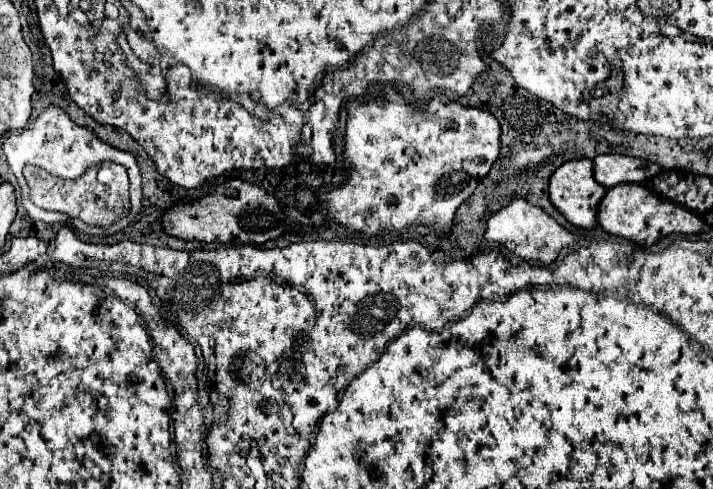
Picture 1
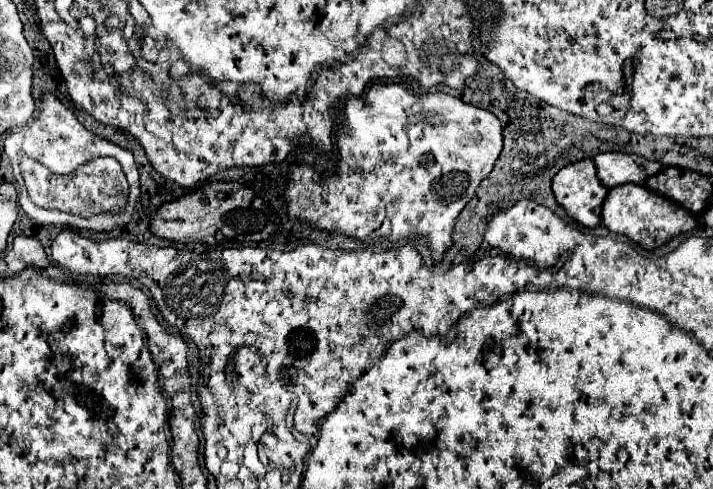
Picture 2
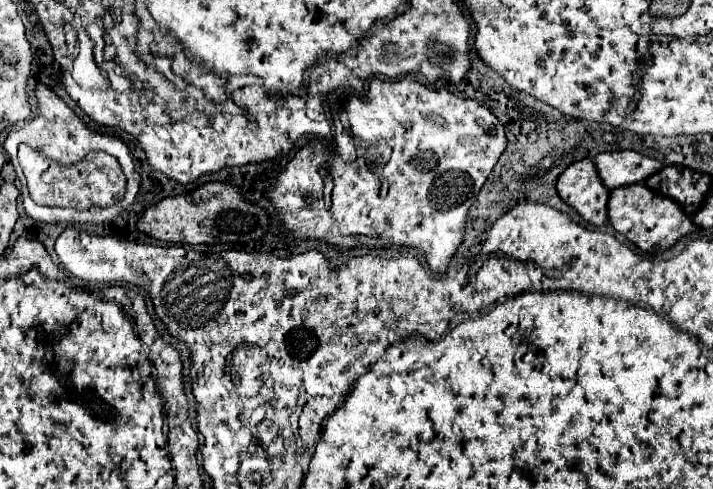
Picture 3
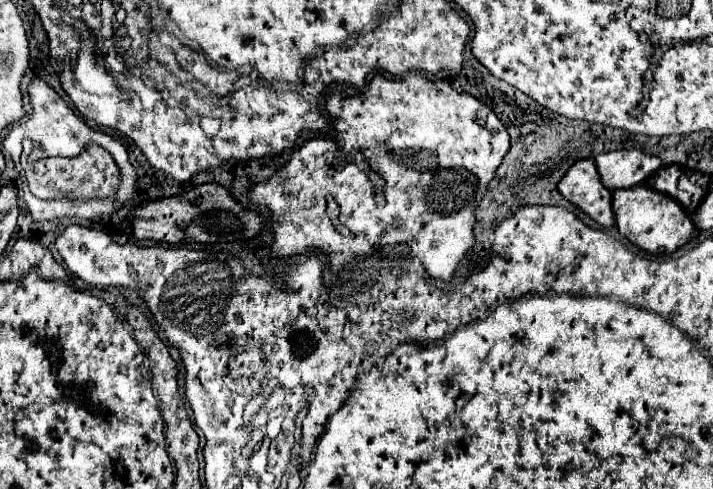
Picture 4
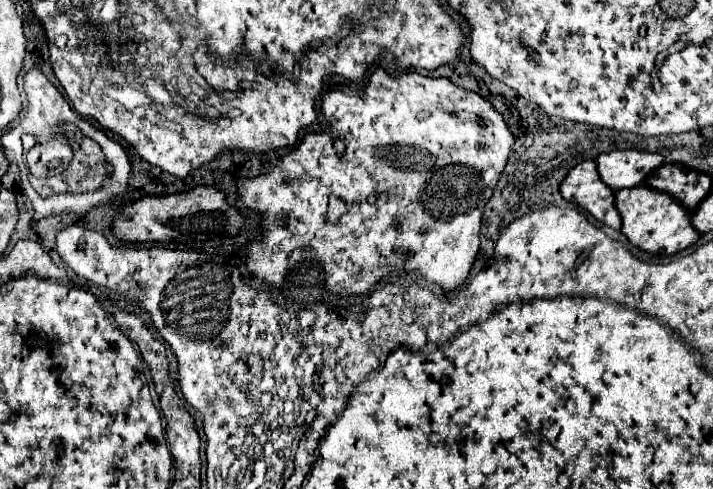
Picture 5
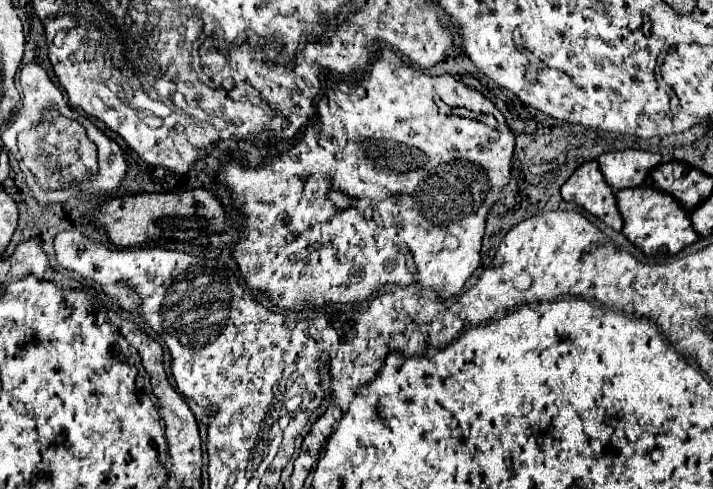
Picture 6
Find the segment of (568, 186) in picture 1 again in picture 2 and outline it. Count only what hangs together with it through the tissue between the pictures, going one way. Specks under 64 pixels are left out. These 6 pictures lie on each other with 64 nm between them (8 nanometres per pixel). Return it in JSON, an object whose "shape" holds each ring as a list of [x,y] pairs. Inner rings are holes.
{"shape":[[[578,160],[564,166],[552,180],[552,192],[556,202],[578,224],[586,228],[600,224],[600,210],[608,188],[600,184],[592,160]]]}

